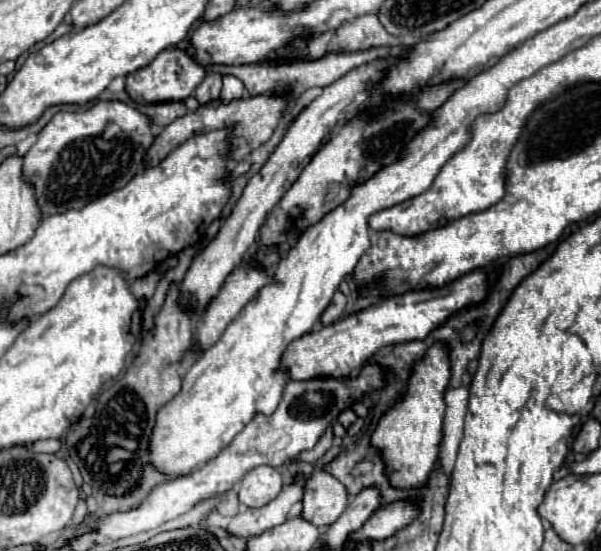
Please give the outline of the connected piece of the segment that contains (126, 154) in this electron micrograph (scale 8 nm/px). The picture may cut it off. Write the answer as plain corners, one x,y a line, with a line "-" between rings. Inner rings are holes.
97,101
95,105
79,111
59,111
39,133
39,139
23,157
23,177
35,189
41,215
65,213
69,209
81,209
89,201
125,187
143,169
143,159
153,143
151,119
137,109
121,101

